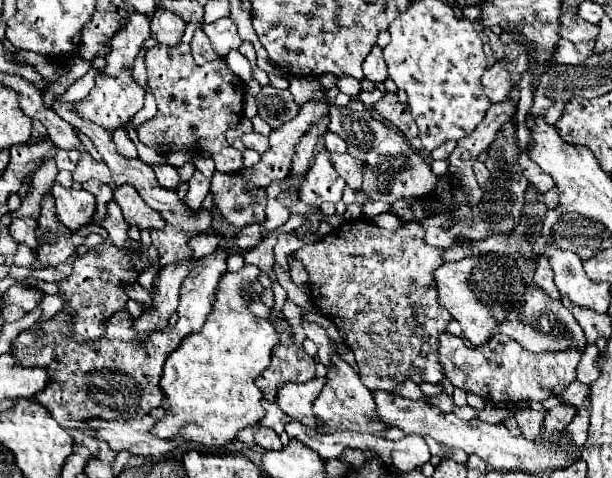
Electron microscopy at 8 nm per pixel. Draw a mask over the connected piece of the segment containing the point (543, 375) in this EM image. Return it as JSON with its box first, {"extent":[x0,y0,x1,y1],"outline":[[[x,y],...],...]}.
{"extent":[439,332,581,404],"outline":[[[443,332],[439,336],[439,364],[443,366],[445,378],[465,392],[477,394],[493,404],[507,402],[543,402],[551,396],[559,396],[573,380],[575,368],[581,360],[577,350],[567,352],[527,352],[514,340],[501,332],[495,332],[483,346],[467,346],[461,338]]]}

